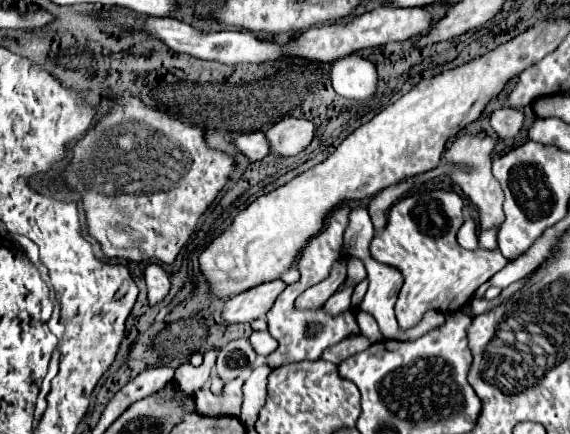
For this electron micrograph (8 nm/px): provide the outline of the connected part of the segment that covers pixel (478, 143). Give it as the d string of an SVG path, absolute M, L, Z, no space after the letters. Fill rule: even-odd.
M462 134L456 136L452 140L452 144L444 150L444 162L452 164L452 166L466 166L470 170L452 170L450 178L452 182L456 182L462 192L470 198L470 202L478 208L480 214L480 228L490 228L490 226L500 226L500 220L504 220L504 212L502 212L502 202L504 202L504 192L500 188L500 184L496 182L496 178L492 178L490 172L490 162L492 162L492 150L498 142L498 136L472 136L472 134Z

